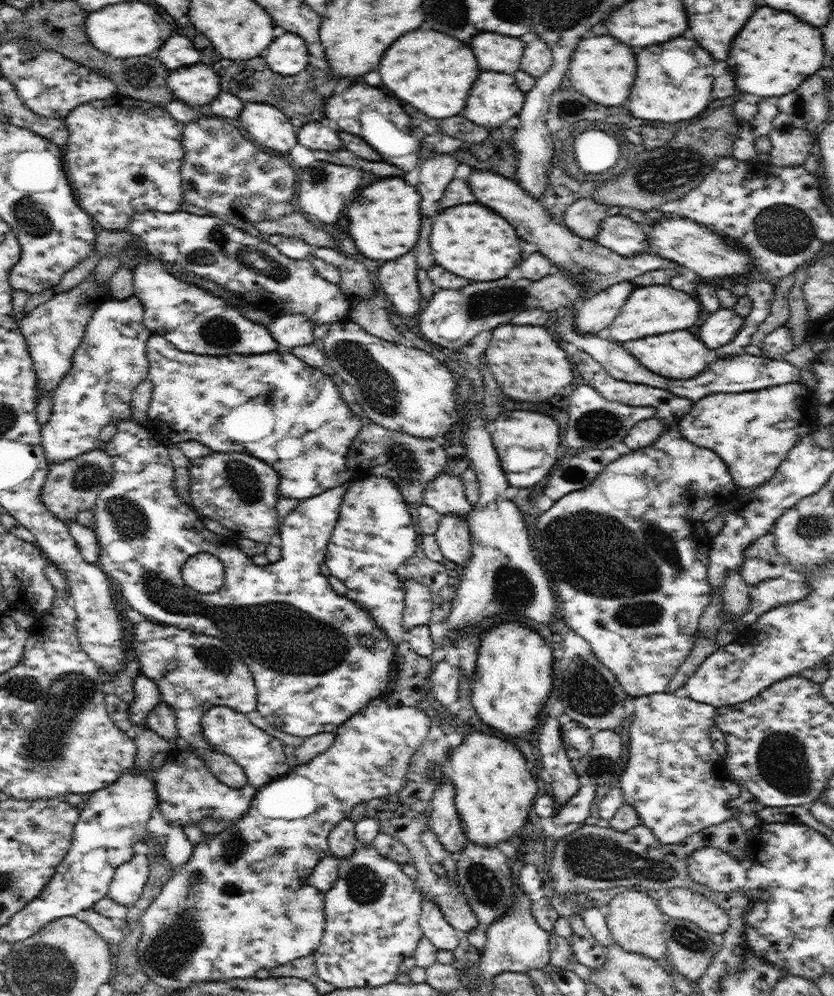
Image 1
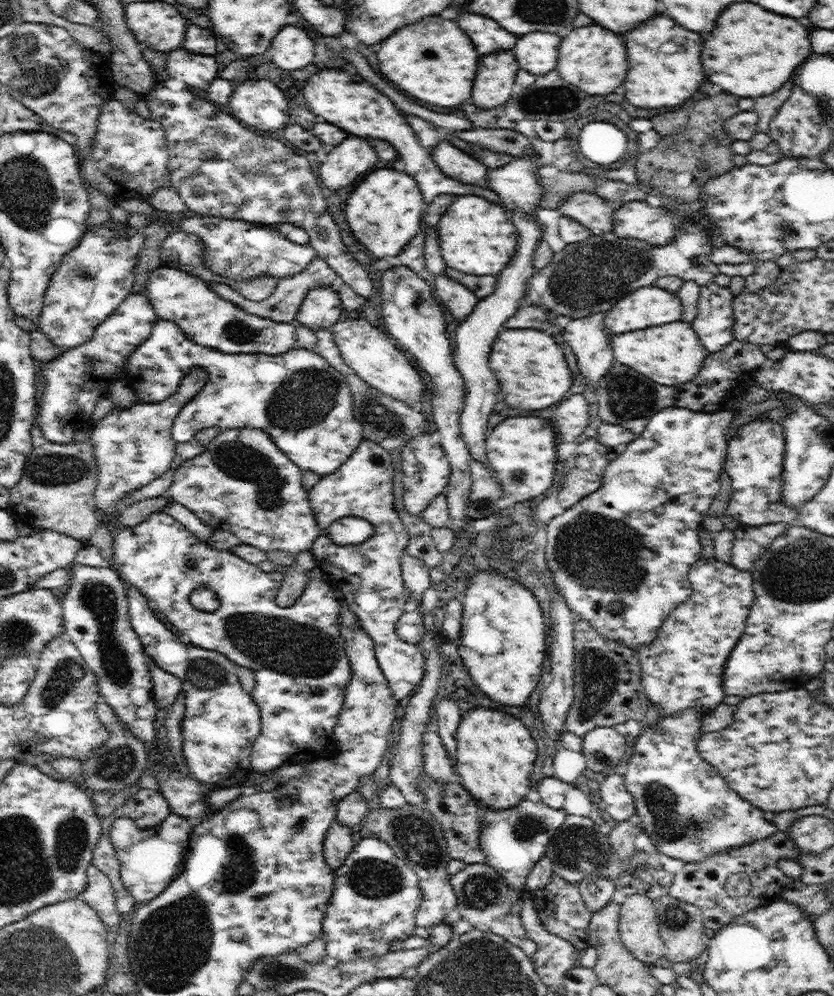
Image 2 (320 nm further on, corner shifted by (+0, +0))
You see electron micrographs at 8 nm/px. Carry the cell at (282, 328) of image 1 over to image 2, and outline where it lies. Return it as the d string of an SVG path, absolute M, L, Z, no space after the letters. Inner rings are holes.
M318 285L311 288L299 307L294 324L306 325L313 330L330 329L338 322L343 306L335 286Z

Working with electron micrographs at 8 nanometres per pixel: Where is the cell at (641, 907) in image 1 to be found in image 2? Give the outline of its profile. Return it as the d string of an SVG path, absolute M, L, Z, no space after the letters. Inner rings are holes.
M628 895L621 903L619 933L628 950L642 962L655 963L668 952L659 933L654 900L646 895Z

